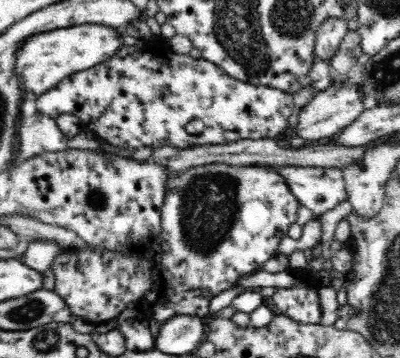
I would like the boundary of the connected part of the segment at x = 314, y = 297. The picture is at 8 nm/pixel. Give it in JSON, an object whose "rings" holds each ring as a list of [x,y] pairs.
{"rings":[[[286,268],[299,282],[292,288],[274,288],[270,307],[277,314],[290,317],[302,324],[318,324],[322,320],[322,309],[318,291],[322,288],[316,274],[308,270]]]}

